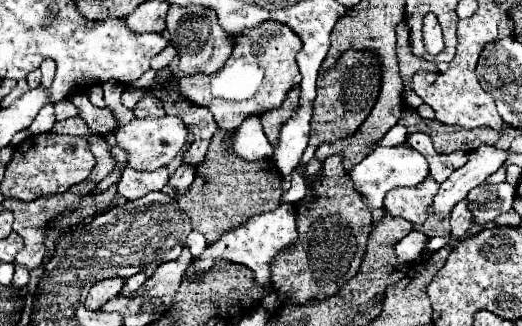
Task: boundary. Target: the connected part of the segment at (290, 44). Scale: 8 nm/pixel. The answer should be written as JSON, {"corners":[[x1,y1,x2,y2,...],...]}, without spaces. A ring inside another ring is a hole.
{"corners":[[262,22,250,30,244,30,222,70,212,76,186,76,172,82,166,90,182,92,190,102,208,108,214,114,218,128,236,130,248,116,260,116,272,108,278,108,286,94,300,84,300,70,296,54,302,50,302,40,294,30,282,22]]}

